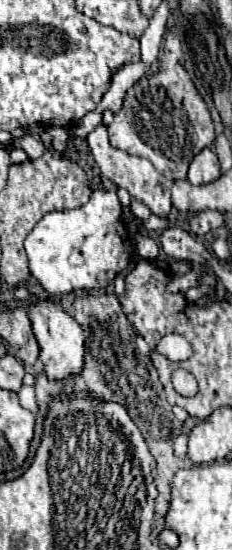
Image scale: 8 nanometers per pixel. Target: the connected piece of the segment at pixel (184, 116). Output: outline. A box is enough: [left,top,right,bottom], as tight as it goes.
[109,30,215,180]

